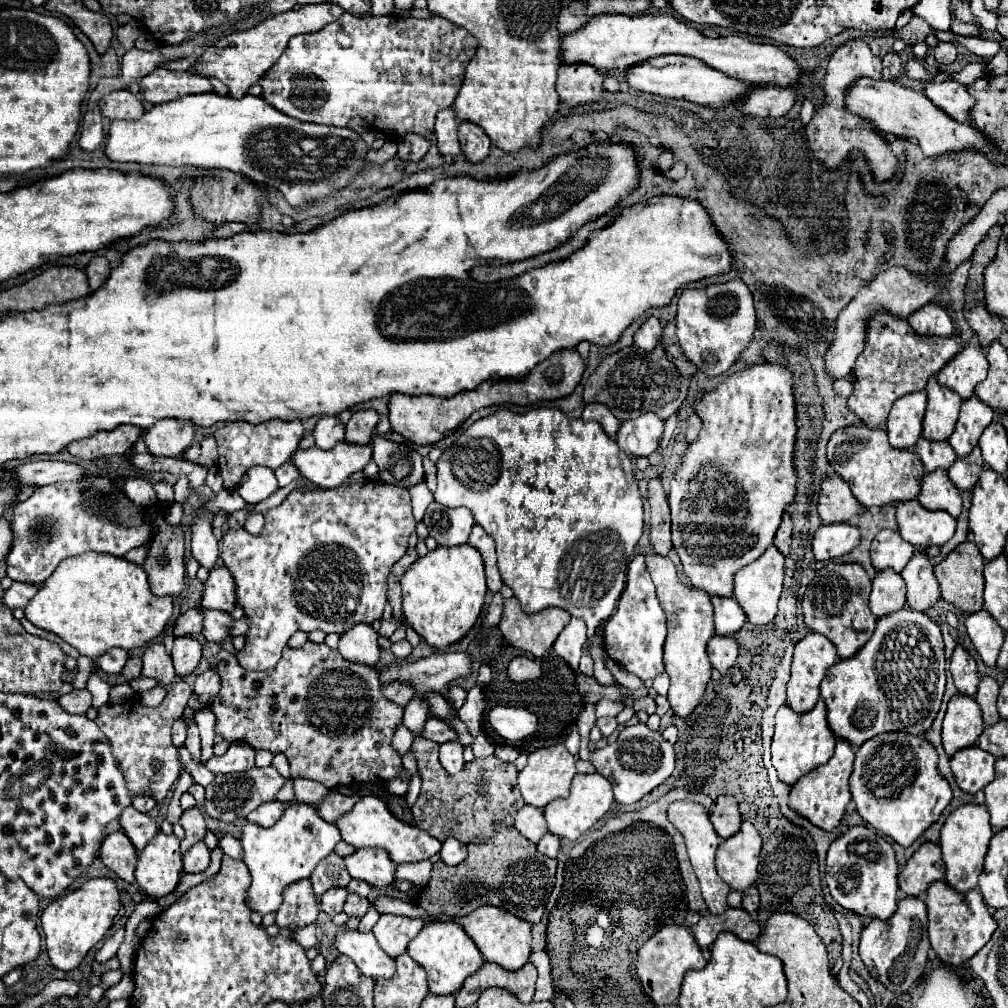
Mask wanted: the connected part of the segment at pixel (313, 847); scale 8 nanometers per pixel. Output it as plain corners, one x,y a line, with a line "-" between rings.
293,804
285,810
281,820
271,828
259,828
255,824
245,824
241,832
241,850
243,850
243,864
249,868
251,886
245,894
245,900
253,912
261,916
269,912
277,912
281,906
281,894
285,886
309,878
313,868
327,858
335,844
341,840
337,826
325,822
315,806
311,804

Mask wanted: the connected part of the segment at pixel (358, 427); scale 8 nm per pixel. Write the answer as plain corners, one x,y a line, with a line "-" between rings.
373,408
355,412
345,426
347,428
345,442
349,442
349,444
371,444
377,422
379,422
379,414

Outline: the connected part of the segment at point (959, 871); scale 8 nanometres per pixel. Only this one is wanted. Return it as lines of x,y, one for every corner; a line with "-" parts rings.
965,804
949,814
947,822
941,828
939,846
945,862
945,882
953,886
957,892
965,894
977,886
977,876
983,870
983,860
985,860
991,836
993,836
993,830
991,830
989,812
985,806

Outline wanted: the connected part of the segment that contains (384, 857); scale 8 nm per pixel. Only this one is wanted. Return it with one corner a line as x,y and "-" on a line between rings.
365,848
345,858
351,878
365,880
371,886
389,886
395,882
395,864
389,860
389,852
383,848

